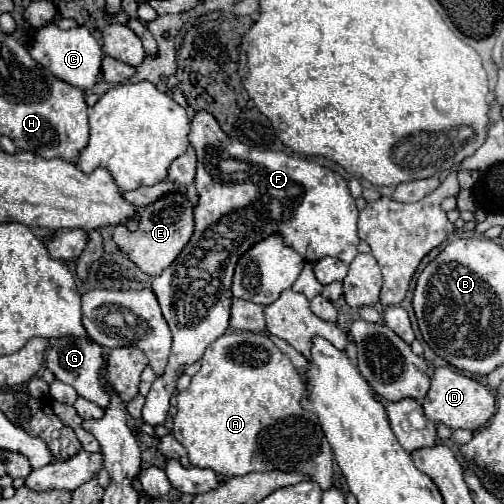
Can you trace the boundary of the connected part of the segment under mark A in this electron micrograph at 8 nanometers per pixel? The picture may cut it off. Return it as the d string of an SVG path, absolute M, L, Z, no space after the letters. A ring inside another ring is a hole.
M230 332L230 334L222 334L216 342L212 342L204 356L202 356L202 368L196 372L196 376L192 376L192 384L180 392L176 398L178 398L178 412L174 416L174 436L176 440L186 448L188 452L188 458L190 458L190 464L192 466L200 466L200 468L212 468L214 472L222 474L224 478L234 478L234 476L244 476L244 474L250 474L250 472L270 472L270 470L282 470L282 472L302 472L306 476L310 476L314 482L320 484L322 490L330 488L332 486L332 448L330 444L326 442L324 438L324 432L320 428L320 422L318 418L304 410L300 406L300 400L306 396L306 382L302 380L302 376L298 374L298 370L292 366L290 358L286 354L282 354L274 342L262 334L262 332Z

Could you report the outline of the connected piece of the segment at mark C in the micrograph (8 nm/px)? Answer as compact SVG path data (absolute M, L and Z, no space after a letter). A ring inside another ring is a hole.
M46 24L32 32L32 38L24 42L24 48L28 54L42 64L46 70L50 70L56 78L80 88L88 90L94 86L94 82L100 78L100 64L102 64L102 48L92 38L90 30L86 26L76 26L72 30L62 30L56 24Z

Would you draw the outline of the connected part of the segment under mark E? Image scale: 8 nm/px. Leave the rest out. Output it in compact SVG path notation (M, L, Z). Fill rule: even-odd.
M184 190L178 192L170 192L164 194L162 198L158 198L156 202L136 208L136 214L140 216L140 226L138 230L128 230L124 224L118 224L114 228L114 242L118 244L118 248L130 256L132 262L138 264L138 268L146 274L158 276L164 268L168 268L178 254L182 252L182 248L188 244L192 232L194 232L194 216L192 216L192 204L186 196Z

